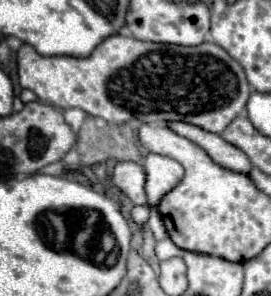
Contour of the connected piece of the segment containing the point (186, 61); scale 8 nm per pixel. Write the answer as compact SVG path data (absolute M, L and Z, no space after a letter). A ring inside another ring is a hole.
M112 34L112 36L108 36L104 42L100 42L96 48L94 48L94 52L88 56L88 58L74 58L74 56L40 56L30 44L22 44L22 48L18 50L18 56L16 56L16 60L18 60L18 80L20 80L20 86L22 88L28 88L28 90L32 90L34 94L38 97L38 100L59 108L62 110L64 115L64 110L70 110L70 108L82 108L86 114L90 114L90 116L98 116L98 118L104 118L104 120L108 120L108 122L114 122L114 124L122 124L122 122L128 122L128 120L132 120L132 118L138 118L138 120L142 120L142 122L168 122L168 120L184 120L184 122L190 122L190 124L196 124L196 126L200 126L200 128L204 128L204 130L208 130L208 132L222 132L238 114L242 114L244 110L246 110L246 100L248 100L248 96L250 96L250 84L248 84L248 80L246 80L246 76L244 76L244 70L242 70L242 66L224 50L224 48L220 48L218 44L212 44L212 42L202 42L202 44L198 44L198 46L176 46L176 44L146 44L146 42L142 42L142 40L134 40L134 38L130 38L130 36L124 36L124 34ZM68 90L76 90L78 94L64 94L64 92L68 92Z

